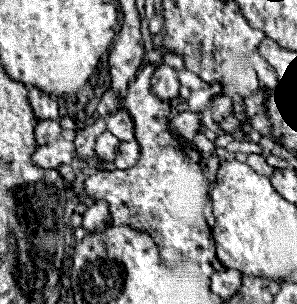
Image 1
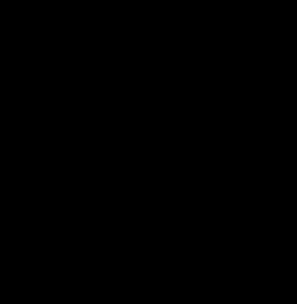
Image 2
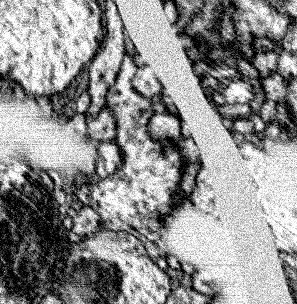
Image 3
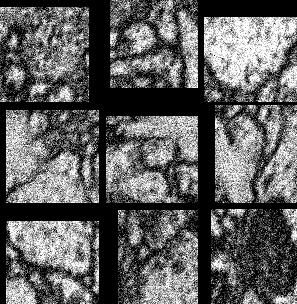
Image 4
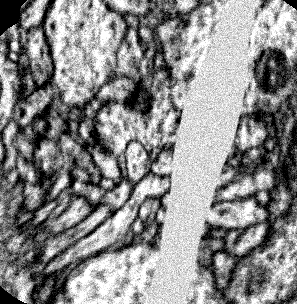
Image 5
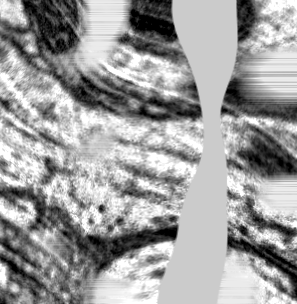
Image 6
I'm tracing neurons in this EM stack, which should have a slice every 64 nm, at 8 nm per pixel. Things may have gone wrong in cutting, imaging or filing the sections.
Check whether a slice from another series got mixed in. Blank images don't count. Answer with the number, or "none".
6

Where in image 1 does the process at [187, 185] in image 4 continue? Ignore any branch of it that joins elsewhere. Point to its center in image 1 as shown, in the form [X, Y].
[106, 146]

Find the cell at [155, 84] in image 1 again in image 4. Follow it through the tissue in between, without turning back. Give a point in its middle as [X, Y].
[137, 39]

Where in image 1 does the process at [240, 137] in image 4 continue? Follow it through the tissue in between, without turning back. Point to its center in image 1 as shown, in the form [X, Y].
[63, 151]

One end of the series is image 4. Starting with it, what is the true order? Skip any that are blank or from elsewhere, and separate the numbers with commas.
4, 5, 3, 1

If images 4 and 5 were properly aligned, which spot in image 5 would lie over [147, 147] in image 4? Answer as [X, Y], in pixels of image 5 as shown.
[127, 160]

